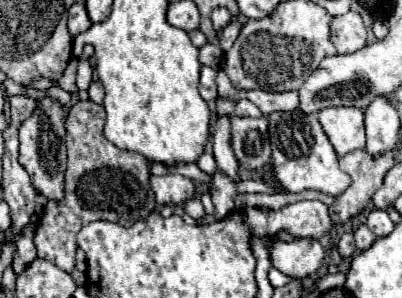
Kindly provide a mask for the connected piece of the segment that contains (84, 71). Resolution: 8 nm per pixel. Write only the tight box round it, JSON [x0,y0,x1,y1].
[78,59,92,89]

